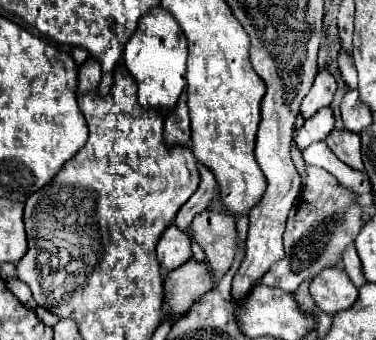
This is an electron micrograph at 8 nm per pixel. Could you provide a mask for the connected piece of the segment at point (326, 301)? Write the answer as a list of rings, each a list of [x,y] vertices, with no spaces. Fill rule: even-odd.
[[[336,267],[322,269],[310,283],[310,295],[314,297],[316,305],[328,313],[334,315],[340,309],[348,309],[356,297],[358,289],[350,283],[348,275]]]

